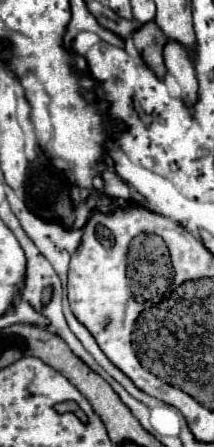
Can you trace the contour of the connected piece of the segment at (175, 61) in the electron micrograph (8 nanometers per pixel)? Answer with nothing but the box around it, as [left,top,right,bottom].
[164,41,198,107]

